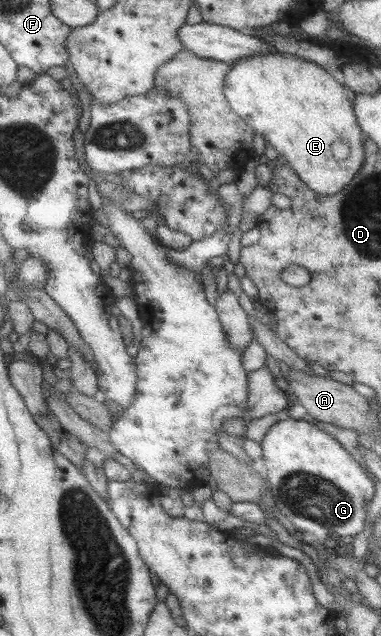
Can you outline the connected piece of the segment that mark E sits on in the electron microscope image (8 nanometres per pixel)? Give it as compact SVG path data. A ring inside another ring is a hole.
M276 52L264 53L264 55L252 55L252 57L242 57L238 61L231 63L230 71L224 75L222 93L230 106L230 109L239 115L254 131L261 135L268 143L290 164L290 167L296 172L296 175L318 195L334 195L339 192L351 179L354 174L359 171L363 159L363 145L361 137L364 135L360 126L357 124L355 115L352 111L350 99L346 96L346 91L340 83L337 83L332 76L328 75L322 67L318 67L312 61L306 61L294 55Z

